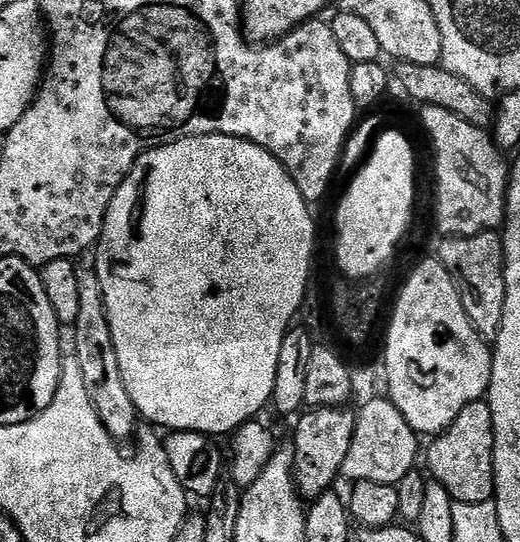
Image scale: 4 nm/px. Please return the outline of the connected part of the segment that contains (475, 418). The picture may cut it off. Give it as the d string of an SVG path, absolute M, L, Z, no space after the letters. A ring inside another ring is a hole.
M486 400L474 401L453 419L453 423L444 433L438 434L431 446L426 446L425 461L431 468L430 476L447 488L451 500L461 503L485 503L495 496L495 432L493 431L493 415L491 406Z

